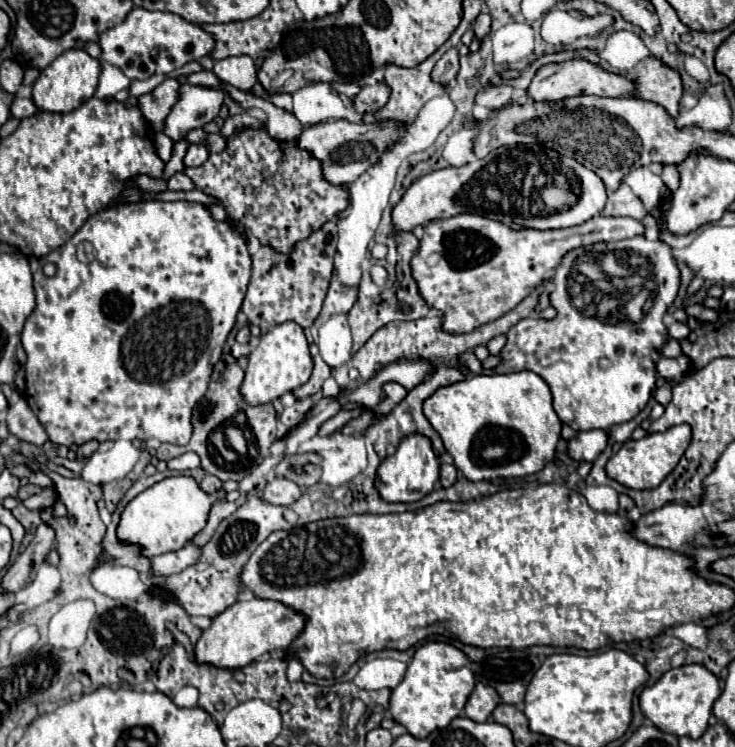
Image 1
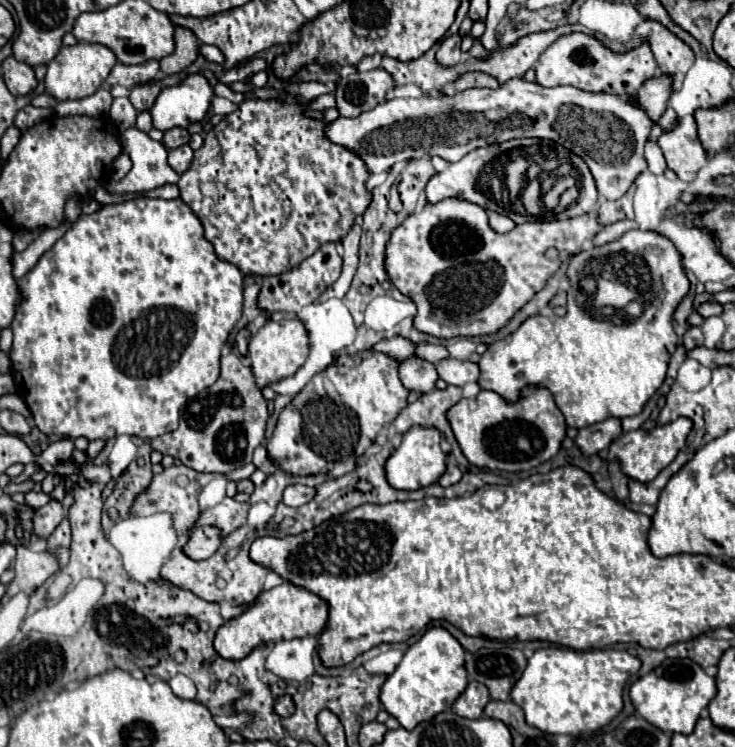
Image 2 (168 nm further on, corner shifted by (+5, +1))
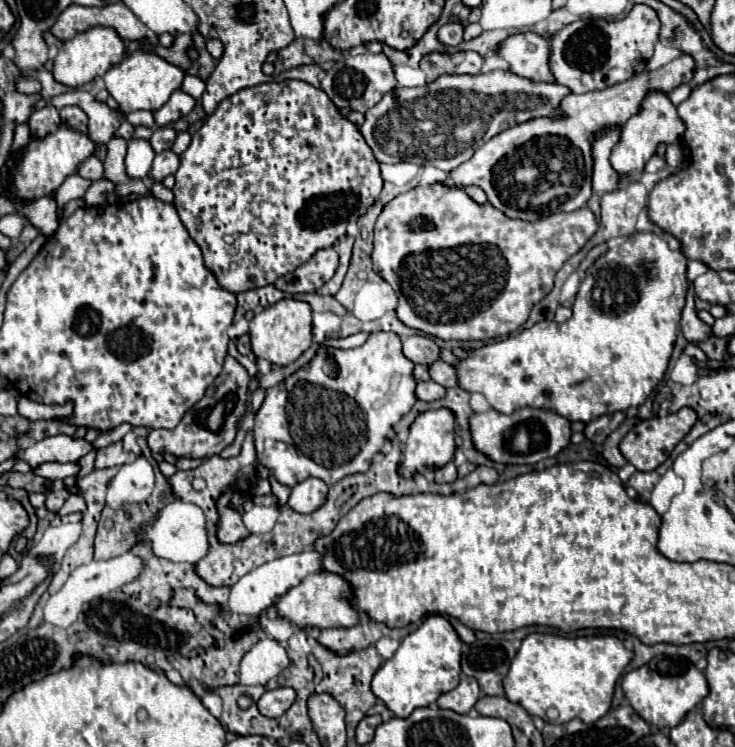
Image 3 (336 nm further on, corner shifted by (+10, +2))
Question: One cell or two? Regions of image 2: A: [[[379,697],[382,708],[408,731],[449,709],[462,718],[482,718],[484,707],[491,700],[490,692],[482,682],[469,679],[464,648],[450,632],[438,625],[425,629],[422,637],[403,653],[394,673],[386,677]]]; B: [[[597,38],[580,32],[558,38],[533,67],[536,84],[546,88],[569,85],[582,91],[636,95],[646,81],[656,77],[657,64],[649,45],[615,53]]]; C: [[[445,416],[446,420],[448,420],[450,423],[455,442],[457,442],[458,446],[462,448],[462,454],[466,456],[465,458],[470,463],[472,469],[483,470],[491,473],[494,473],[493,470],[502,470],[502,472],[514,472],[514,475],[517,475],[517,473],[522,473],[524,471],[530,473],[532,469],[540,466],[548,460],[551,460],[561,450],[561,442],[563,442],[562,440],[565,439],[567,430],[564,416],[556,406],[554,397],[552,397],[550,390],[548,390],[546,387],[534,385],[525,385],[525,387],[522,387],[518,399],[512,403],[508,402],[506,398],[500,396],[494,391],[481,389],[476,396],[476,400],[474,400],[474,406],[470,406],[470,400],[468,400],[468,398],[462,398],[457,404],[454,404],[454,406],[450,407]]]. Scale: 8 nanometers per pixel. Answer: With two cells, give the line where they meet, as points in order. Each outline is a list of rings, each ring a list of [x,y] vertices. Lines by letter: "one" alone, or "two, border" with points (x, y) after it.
A: two, border (469, 679), (466, 687), (453, 702), (451, 708)
B: one
C: one

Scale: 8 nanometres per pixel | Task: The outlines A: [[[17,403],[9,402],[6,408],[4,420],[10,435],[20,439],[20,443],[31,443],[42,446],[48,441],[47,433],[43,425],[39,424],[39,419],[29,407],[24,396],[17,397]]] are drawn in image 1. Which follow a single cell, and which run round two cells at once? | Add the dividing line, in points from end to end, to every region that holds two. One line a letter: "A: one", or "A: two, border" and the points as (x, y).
A: one

